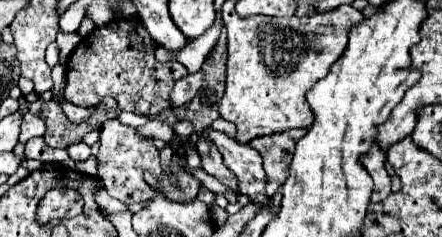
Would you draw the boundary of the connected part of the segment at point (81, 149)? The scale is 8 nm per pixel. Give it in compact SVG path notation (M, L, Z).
M75 143L67 151L69 151L69 155L71 155L73 161L85 161L85 159L91 157L91 147L87 147L85 143Z

